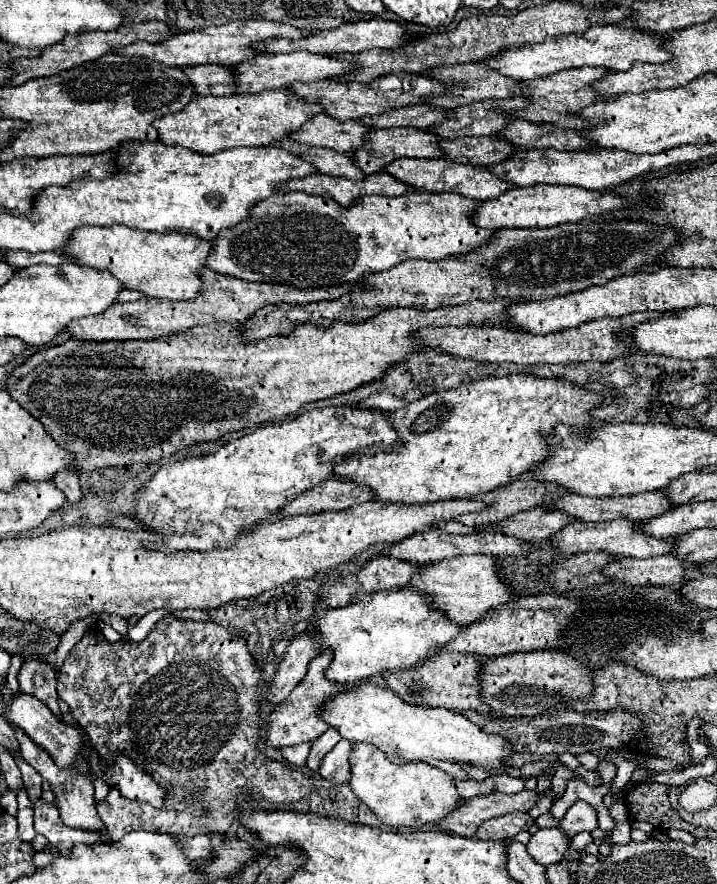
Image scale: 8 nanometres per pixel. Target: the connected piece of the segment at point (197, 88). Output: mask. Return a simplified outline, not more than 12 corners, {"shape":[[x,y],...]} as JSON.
{"shape":[[188,66],[194,94],[234,94],[234,72],[224,66]]}

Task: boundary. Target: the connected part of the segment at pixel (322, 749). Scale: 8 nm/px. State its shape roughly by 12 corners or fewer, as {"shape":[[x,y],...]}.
{"shape":[[326,730],[312,742],[306,768],[318,772],[324,756],[342,736]]}

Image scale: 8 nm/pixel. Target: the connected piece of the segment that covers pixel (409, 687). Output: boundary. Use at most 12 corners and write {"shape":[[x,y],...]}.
{"shape":[[438,652],[384,672],[412,704],[494,714],[480,700],[482,658]]}

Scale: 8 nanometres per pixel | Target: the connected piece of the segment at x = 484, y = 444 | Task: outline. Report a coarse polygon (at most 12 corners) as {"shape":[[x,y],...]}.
{"shape":[[528,374],[390,412],[334,476],[390,504],[486,494],[610,398]]}

